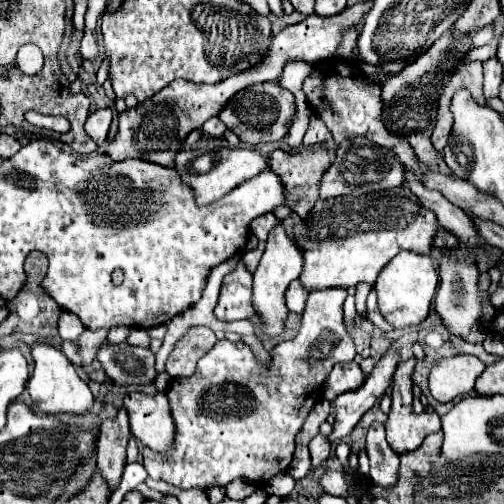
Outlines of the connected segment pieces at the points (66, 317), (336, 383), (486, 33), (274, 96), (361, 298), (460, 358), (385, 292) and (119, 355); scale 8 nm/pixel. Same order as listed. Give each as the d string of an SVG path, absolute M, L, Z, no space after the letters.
M62 311L60 313L60 321L58 321L58 335L66 341L74 341L80 337L80 333L84 331L86 327L82 325L82 321L74 315L74 313L68 313L68 311Z
M356 361L340 363L336 365L336 369L332 369L328 379L324 381L322 397L328 401L334 401L340 393L358 389L362 383L364 383L364 373Z
M493 24L480 28L472 34L472 41L475 48L485 45L493 38L494 26Z
M256 83L234 95L218 117L246 143L260 145L280 141L290 129L292 115L296 115L296 99L288 89L280 87L278 83Z
M364 283L356 285L356 311L358 311L358 315L364 317L364 319L366 319L366 311L368 311L368 307L366 307L366 297L368 297L370 291L372 291L372 285L364 285Z
M454 355L438 363L430 373L430 393L436 401L448 403L474 389L476 377L486 365L474 355Z
M402 251L380 271L380 277L376 279L374 289L378 295L378 311L394 329L418 325L426 319L430 311L436 287L438 287L438 269L434 267L432 259L428 255Z
M104 341L96 359L116 385L146 385L156 379L154 353L150 349L134 347L126 341L118 345Z

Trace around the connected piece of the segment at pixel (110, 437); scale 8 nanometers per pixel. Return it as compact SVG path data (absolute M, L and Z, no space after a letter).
M122 407L116 419L106 419L100 427L98 439L98 471L108 481L108 487L114 491L120 485L122 471L126 467L126 445L130 437L130 423L126 409Z

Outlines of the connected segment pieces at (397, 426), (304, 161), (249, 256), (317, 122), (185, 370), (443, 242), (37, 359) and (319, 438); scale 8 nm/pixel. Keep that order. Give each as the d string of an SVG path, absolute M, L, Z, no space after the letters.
M414 357L408 361L402 361L394 373L394 383L392 383L392 409L386 421L386 439L398 455L414 451L418 445L422 445L426 435L440 429L440 417L436 413L420 413L420 415L412 413L412 371L414 367L416 367Z
M324 147L318 149L318 151L316 149L306 149L306 151L300 151L300 153L284 153L284 151L276 149L268 155L268 169L272 173L276 173L280 177L280 181L284 181L284 189L288 189L286 207L290 207L302 219L308 215L308 211L312 209L312 205L318 199L318 183L320 183L324 171L328 169L332 157L334 155Z
M258 241L258 245L254 247L254 249L250 249L250 251L246 251L246 253L242 253L242 259L244 259L244 263L246 263L246 267L254 273L256 271L256 265L258 265L258 261L260 261L260 251L264 249L264 243L262 241Z
M316 113L310 115L310 125L308 125L308 131L304 135L304 147L310 147L310 145L322 145L322 143L328 143L332 141L332 133L328 133L328 127L322 123L320 117L316 117Z
M192 327L184 339L180 339L166 363L166 373L170 377L188 377L194 373L196 363L212 345L216 345L218 337L208 327Z
M438 229L438 231L436 231L436 237L434 237L434 245L436 245L438 249L452 249L452 247L458 245L458 239L452 237L450 233L446 233L444 229Z
M34 341L30 345L30 353L34 359L34 371L32 371L32 377L28 381L28 391L30 391L32 401L36 403L36 407L42 413L48 413L48 415L58 415L58 413L82 415L82 413L90 411L90 407L94 403L92 391L86 385L86 381L76 373L76 367L68 361L68 357L60 349L48 345L46 341Z
M316 435L316 439L310 443L310 453L312 453L312 467L310 467L310 473L328 459L330 455L330 443L326 443L324 435Z

